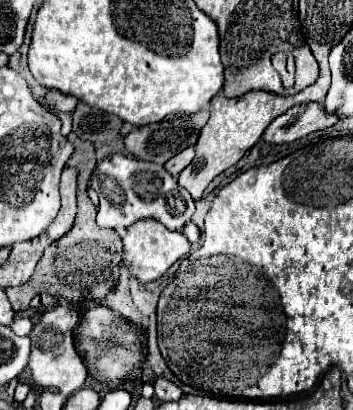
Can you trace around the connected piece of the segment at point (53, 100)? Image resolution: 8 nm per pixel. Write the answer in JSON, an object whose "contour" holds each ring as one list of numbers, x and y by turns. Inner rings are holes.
{"contour":[[51,89,51,91,43,97,43,101,45,101,45,105,47,105,49,109,53,109,55,113,59,113,59,111,71,113,71,111,75,109,75,105,77,105,77,99,75,99,73,95,65,95,65,93,55,91,55,89]]}

